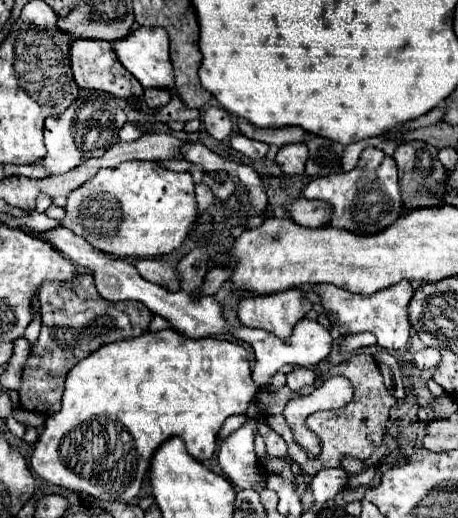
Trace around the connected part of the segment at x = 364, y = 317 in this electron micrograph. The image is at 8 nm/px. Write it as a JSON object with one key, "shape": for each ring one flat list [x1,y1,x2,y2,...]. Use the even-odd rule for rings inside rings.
{"shape":[[402,280,387,290,379,290,371,296,351,293,331,284,319,284,313,287,313,292,319,294,321,306,331,322,331,326,337,326,343,336,355,334,355,332,373,332,377,336,377,344,383,350,399,350,407,344,411,324,407,318,409,302,413,298,413,286,411,282]]}

